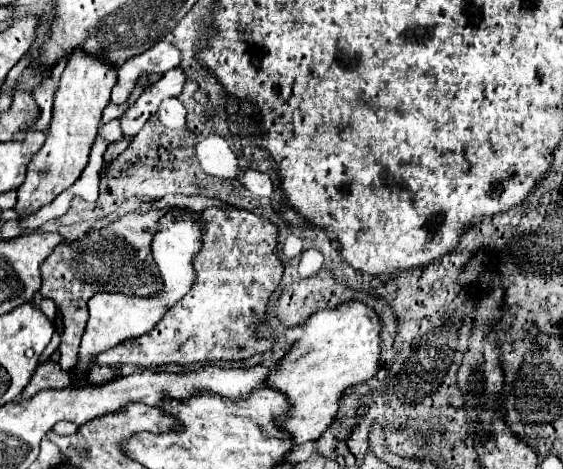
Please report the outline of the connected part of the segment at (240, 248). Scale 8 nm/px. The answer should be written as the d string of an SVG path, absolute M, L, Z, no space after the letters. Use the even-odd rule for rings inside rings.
M236 207L204 209L202 219L206 221L206 231L204 247L196 257L196 283L150 333L128 339L108 351L104 359L108 359L110 367L240 361L272 349L274 339L266 339L262 329L266 327L270 297L284 275L284 263L276 251L278 225Z

